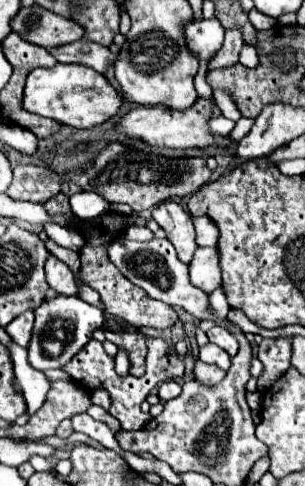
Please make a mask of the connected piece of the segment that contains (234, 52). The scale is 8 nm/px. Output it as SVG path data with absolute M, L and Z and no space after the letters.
M233 26L225 30L225 40L221 50L215 54L215 58L209 62L209 70L213 68L225 68L225 66L233 66L239 62L239 52L243 46L243 36L241 36L241 28Z

